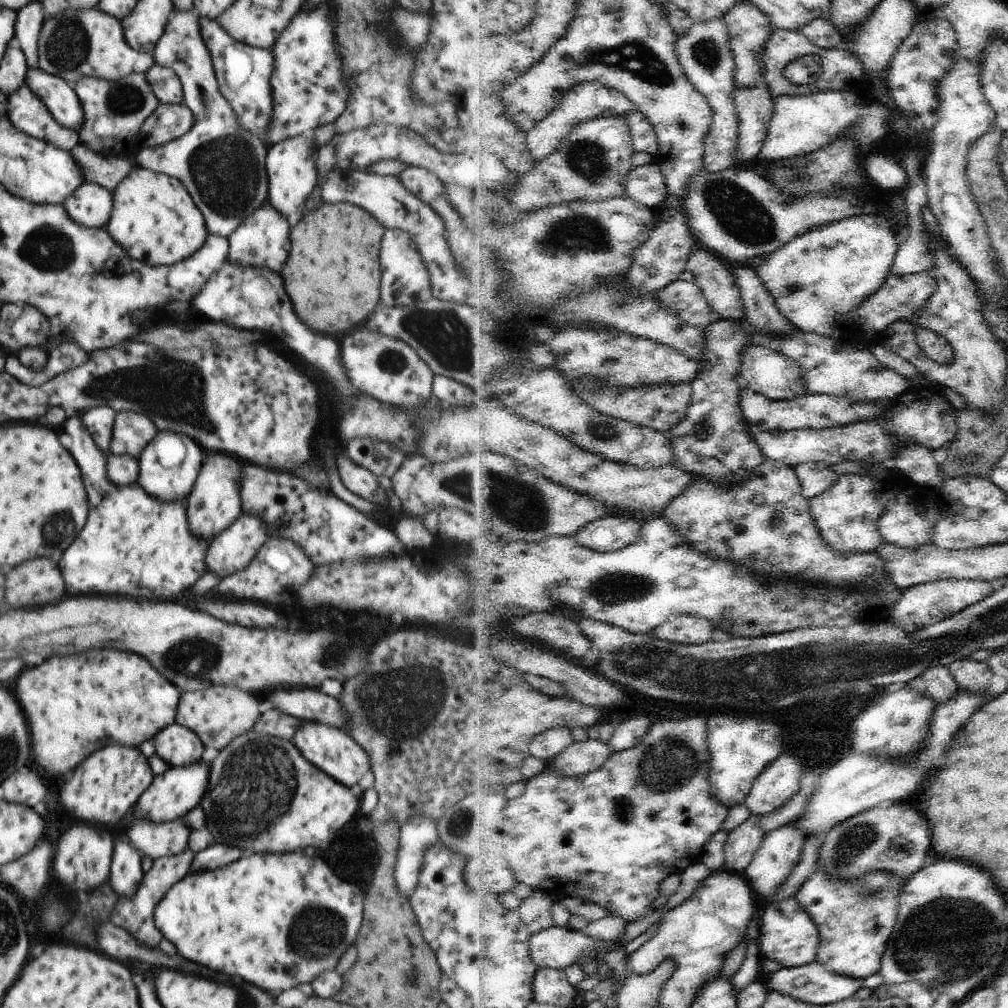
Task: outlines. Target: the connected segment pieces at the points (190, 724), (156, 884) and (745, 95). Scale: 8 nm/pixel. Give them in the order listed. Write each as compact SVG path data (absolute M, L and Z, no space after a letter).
M210 686L198 688L194 692L184 692L180 695L176 709L175 722L194 734L202 741L209 754L215 754L225 749L234 738L244 732L250 732L260 720L258 704L260 698L254 698L253 693L244 692L233 686Z
M188 849L177 855L167 856L153 860L153 865L148 872L144 873L144 878L140 882L140 886L136 888L136 894L130 898L130 896L119 896L118 902L116 902L116 908L112 910L110 914L110 920L112 924L128 930L132 937L136 938L140 944L148 946L148 948L158 948L160 940L162 940L162 934L156 930L154 922L152 922L152 914L154 914L154 908L158 906L158 900L168 892L170 886L174 886L178 882L178 878L184 878L184 874L191 870L194 856L190 855Z
M739 3L725 17L730 34L732 35L732 50L738 61L737 81L738 89L734 94L738 103L740 114L740 148L738 148L738 166L753 166L756 158L765 149L766 140L769 138L773 118L777 112L777 101L772 94L770 84L766 82L766 64L764 52L766 44L774 36L775 26L768 14L764 14L754 4Z

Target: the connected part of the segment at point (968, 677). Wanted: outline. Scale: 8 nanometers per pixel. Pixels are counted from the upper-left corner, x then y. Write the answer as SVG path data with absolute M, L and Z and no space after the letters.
M968 659L957 660L950 664L949 669L952 671L954 680L956 680L960 689L968 690L986 690L992 672L986 661L972 661Z

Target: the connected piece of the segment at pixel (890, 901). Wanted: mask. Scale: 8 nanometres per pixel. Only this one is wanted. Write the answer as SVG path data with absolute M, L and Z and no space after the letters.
M880 870L866 878L832 882L826 872L814 873L800 889L802 906L813 915L821 927L822 946L816 961L830 972L866 980L881 972L901 913L901 894L909 880L892 872Z

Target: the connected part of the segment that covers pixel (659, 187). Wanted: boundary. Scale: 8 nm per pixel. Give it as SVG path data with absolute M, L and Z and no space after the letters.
M659 162L634 168L626 184L628 196L650 208L664 204L670 196L667 178Z

